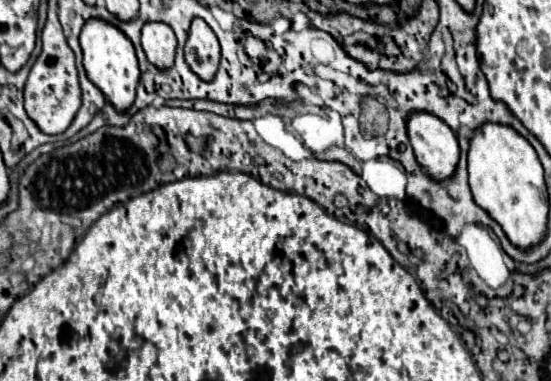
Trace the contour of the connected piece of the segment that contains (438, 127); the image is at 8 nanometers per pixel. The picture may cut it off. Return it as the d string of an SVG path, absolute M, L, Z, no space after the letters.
M412 113L408 117L408 137L416 161L434 181L446 181L456 171L460 147L454 131L430 113Z

